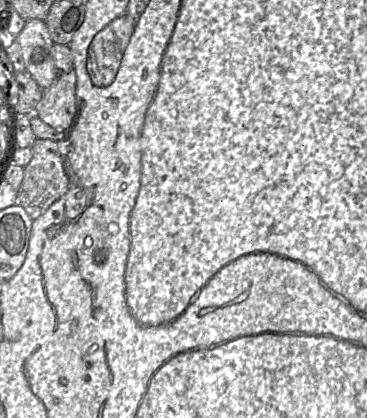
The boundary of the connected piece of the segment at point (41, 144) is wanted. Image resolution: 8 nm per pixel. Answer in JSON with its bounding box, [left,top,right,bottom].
[18,139,68,220]

